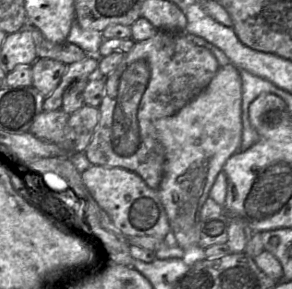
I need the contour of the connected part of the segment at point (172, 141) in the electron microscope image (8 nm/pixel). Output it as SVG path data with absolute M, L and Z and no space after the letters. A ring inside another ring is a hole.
M233 64L219 68L209 85L178 113L154 122L165 151L164 174L157 189L174 244L184 250L185 264L205 259L198 245L200 210L226 161L242 142L242 81Z

